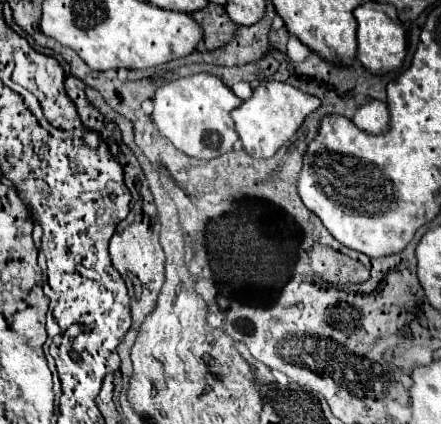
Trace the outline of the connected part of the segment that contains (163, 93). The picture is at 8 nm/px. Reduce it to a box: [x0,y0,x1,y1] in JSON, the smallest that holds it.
[152,74,242,160]

